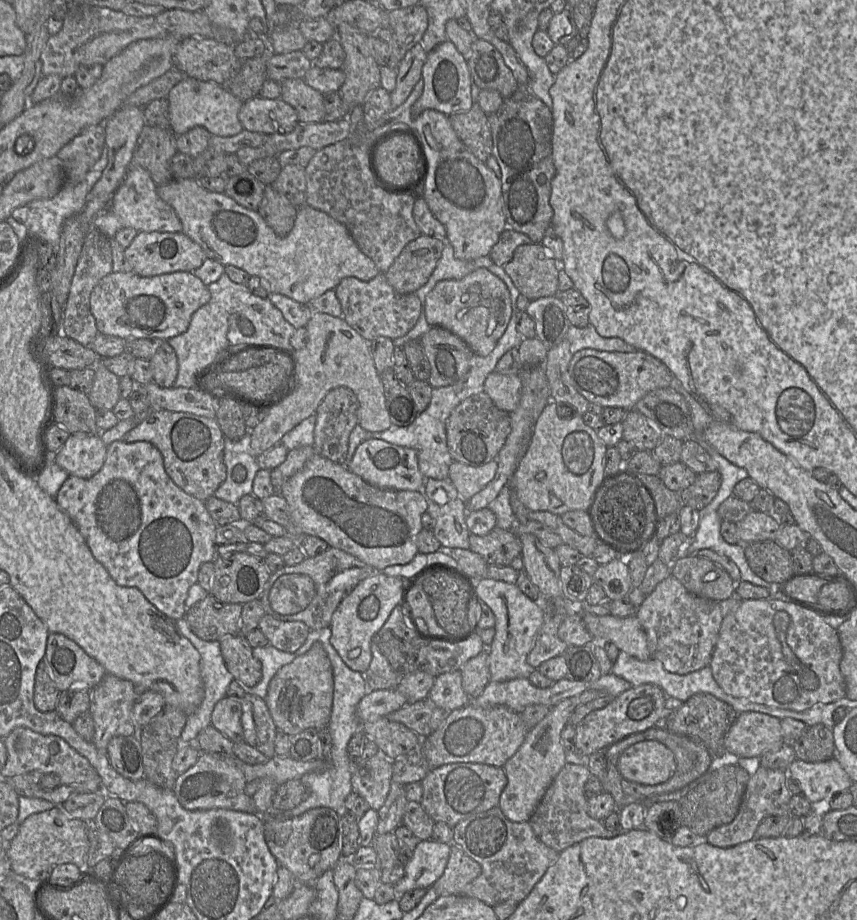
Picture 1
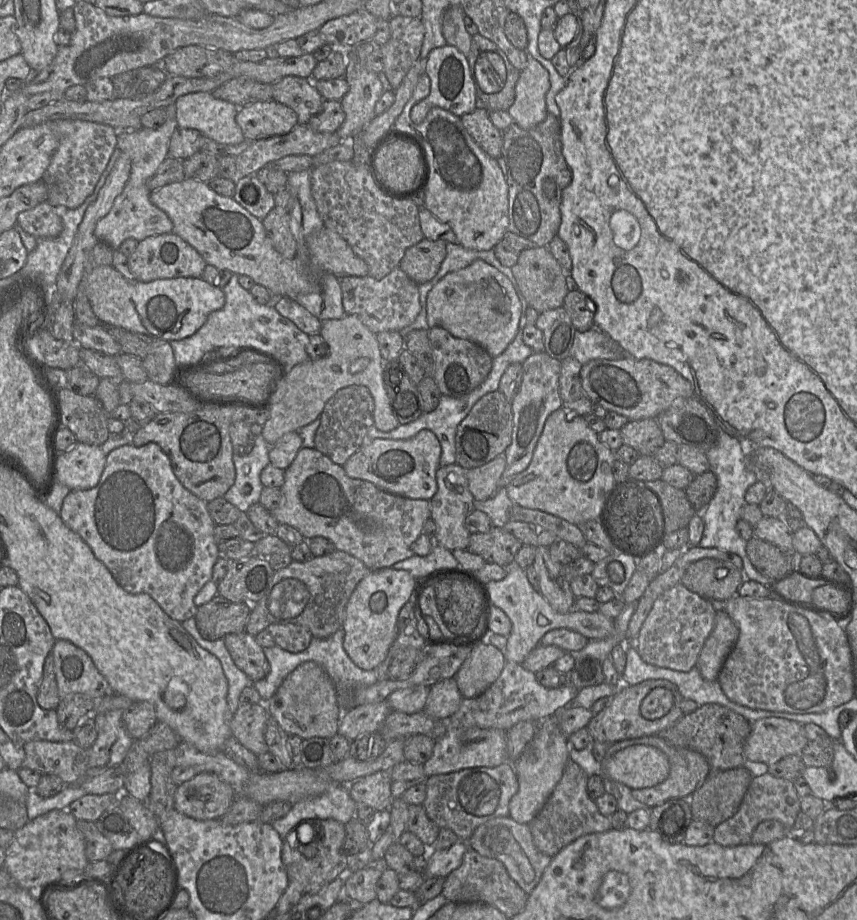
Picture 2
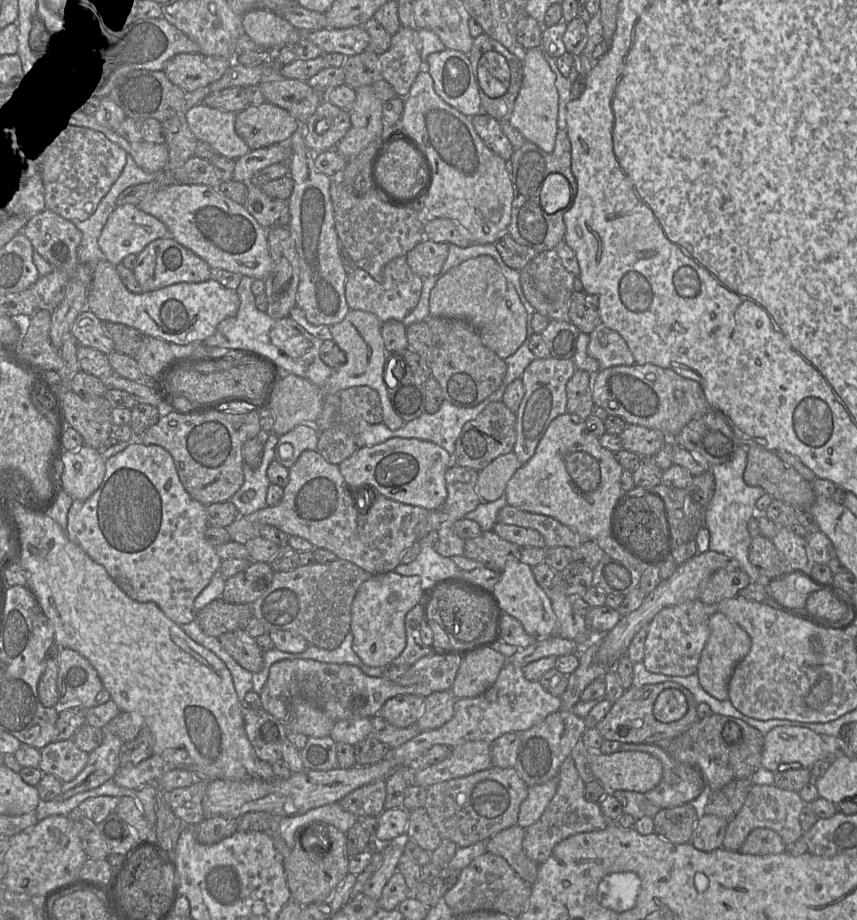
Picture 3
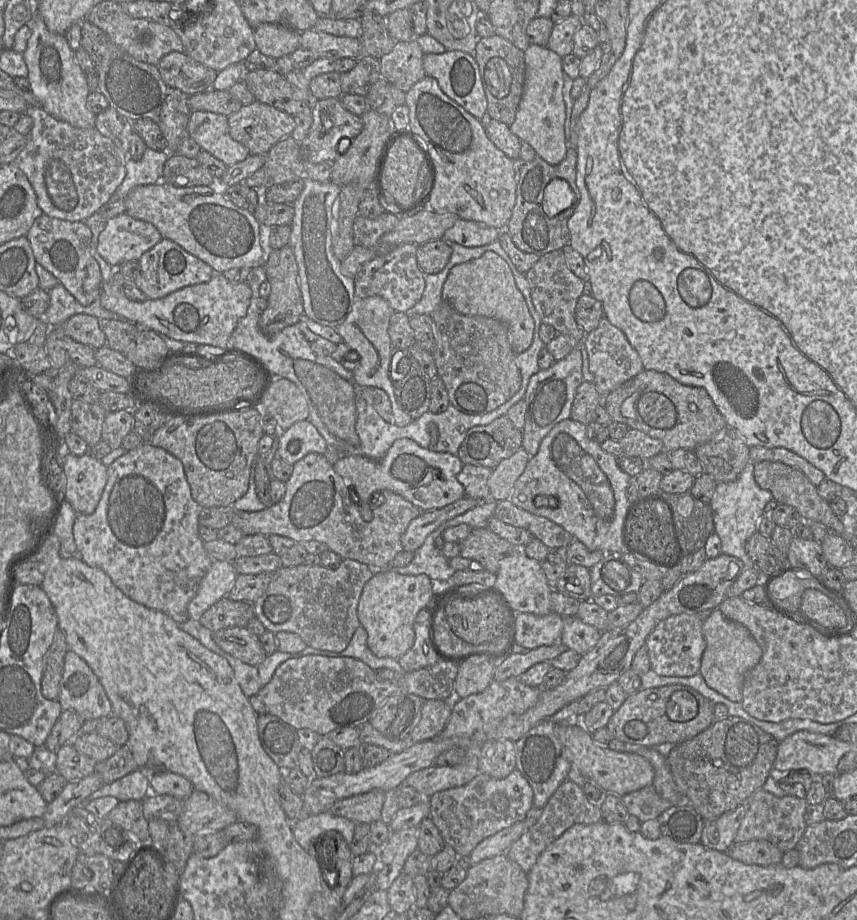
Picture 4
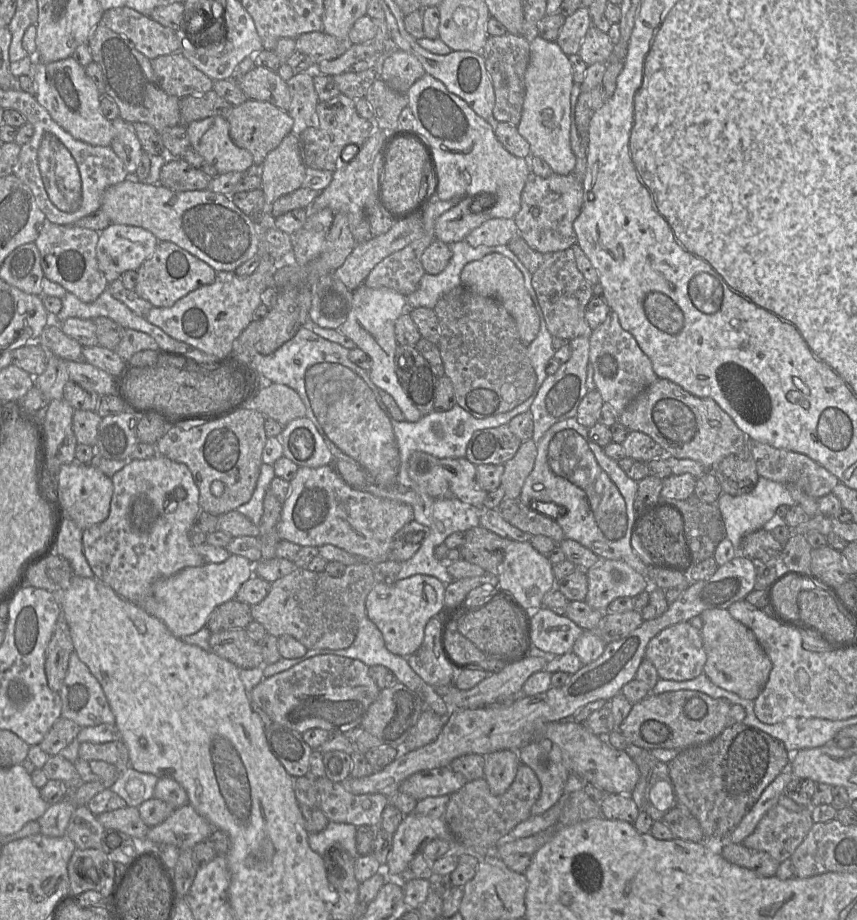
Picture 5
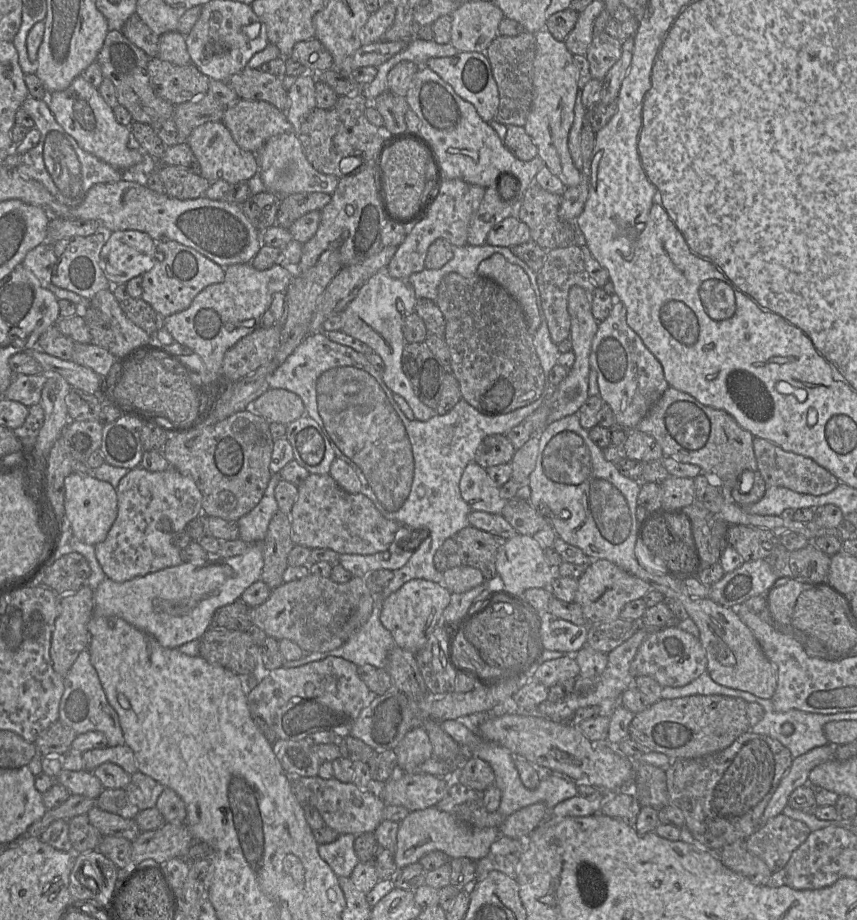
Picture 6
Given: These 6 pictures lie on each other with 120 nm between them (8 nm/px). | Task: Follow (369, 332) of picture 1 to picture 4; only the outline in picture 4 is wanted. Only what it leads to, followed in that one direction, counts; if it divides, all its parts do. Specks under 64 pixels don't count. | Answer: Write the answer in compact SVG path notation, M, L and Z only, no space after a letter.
M414 243L402 244L363 264L353 278L355 299L380 296L395 312L406 312L413 307L425 289L425 274L416 259L417 248Z

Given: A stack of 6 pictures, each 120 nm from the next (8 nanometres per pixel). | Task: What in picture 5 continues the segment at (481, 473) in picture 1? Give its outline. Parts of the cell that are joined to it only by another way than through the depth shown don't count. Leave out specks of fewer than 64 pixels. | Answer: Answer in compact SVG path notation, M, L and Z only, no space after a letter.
M532 439L523 441L513 458L503 466L501 484L506 499L517 499L527 476L531 473L537 456L537 444Z

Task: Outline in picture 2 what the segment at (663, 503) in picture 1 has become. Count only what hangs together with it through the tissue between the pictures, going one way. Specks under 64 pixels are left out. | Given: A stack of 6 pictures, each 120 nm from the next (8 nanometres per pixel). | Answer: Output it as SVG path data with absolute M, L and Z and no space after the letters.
M662 479L645 481L645 487L653 491L660 501L666 535L688 527L697 512L689 502L685 490L675 488Z

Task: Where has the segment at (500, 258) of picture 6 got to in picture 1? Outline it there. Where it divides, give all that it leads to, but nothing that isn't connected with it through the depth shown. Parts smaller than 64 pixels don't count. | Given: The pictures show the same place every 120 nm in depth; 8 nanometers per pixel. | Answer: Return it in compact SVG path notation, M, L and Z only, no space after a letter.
M478 268L461 279L441 280L427 293L427 322L452 332L465 341L473 353L487 356L504 334L512 316L512 301L505 283L486 268Z

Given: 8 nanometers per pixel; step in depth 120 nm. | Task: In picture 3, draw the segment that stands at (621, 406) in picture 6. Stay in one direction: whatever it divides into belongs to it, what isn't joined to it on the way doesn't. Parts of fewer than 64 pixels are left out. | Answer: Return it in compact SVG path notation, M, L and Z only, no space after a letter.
M599 322L589 335L587 352L598 361L601 369L636 363L622 336L605 324Z

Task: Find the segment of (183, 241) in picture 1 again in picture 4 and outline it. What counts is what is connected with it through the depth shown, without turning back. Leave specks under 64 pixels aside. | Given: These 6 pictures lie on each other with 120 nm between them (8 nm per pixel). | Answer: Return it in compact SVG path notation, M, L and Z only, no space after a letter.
M162 238L138 260L138 271L134 282L148 299L154 300L186 286L207 283L213 275L214 270L210 265L188 253L174 241Z

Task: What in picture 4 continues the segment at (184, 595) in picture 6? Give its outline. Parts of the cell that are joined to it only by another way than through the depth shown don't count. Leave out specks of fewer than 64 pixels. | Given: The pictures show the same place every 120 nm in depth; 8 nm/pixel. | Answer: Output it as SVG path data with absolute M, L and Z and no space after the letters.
M213 561L188 605L189 619L199 620L210 606L227 597L237 576L233 562Z

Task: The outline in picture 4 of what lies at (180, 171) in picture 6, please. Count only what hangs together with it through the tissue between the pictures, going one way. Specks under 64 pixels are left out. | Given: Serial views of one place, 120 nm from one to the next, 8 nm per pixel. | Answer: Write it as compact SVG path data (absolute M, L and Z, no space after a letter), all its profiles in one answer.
M170 154L163 169L162 181L177 187L212 186L216 180L196 158Z

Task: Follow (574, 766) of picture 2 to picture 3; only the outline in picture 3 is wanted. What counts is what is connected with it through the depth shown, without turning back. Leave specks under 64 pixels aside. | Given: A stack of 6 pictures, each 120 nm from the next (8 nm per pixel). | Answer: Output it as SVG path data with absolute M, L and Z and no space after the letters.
M569 756L562 763L558 773L558 787L537 822L525 828L523 850L528 858L540 864L551 854L562 840L583 832L605 829L611 824L602 813L599 803L588 801L584 795L585 783L581 779L574 760Z

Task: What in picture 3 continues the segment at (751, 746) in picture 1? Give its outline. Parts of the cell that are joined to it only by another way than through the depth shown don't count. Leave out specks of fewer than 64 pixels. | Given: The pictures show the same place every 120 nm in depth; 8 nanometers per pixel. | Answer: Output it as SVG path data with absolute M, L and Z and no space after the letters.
M776 726L765 734L761 765L770 771L776 771L781 764L789 763L800 763L803 767L809 768L816 761L824 758L831 758L832 762L834 757L822 740L821 734L809 728Z

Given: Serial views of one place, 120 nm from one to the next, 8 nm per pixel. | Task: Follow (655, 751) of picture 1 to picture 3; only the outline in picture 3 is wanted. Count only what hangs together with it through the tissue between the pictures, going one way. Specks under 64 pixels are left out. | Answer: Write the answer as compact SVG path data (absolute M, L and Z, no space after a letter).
M588 749L588 761L595 779L603 784L607 793L616 790L646 793L662 779L661 762L642 751L603 754Z

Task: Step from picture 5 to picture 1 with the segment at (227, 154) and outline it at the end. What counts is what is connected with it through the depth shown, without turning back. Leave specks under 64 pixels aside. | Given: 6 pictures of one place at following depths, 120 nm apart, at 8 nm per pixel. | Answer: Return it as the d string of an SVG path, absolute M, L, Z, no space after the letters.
M186 77L170 90L167 99L169 129L174 135L184 134L194 127L203 127L211 135L231 137L244 129L238 118L243 102L217 83Z

